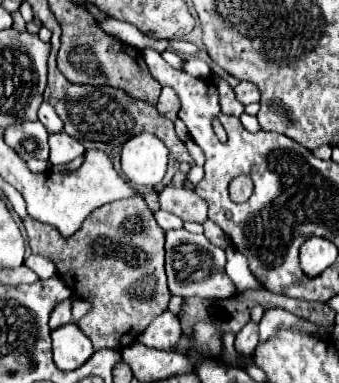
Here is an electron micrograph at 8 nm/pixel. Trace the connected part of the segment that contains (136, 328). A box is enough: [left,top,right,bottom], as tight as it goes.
[23,196,171,352]

